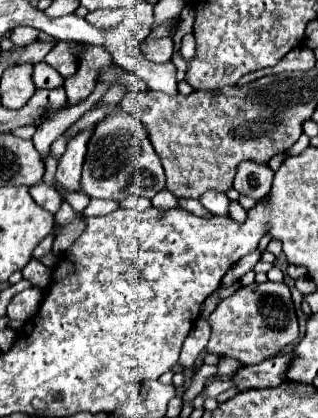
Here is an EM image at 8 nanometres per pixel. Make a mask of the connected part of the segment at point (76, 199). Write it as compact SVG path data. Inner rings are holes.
M78 192L78 194L68 194L68 196L66 196L66 202L68 202L76 212L82 212L82 210L88 206L90 196L86 196L83 192Z

